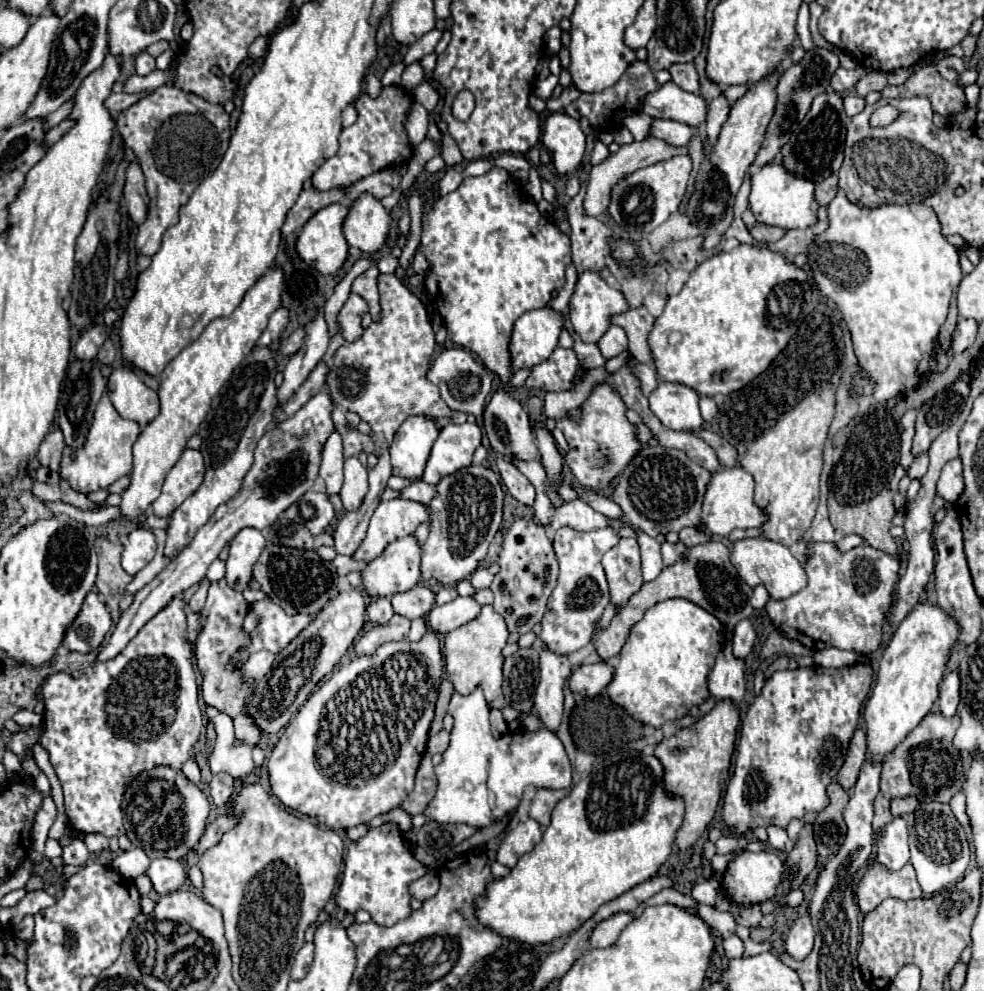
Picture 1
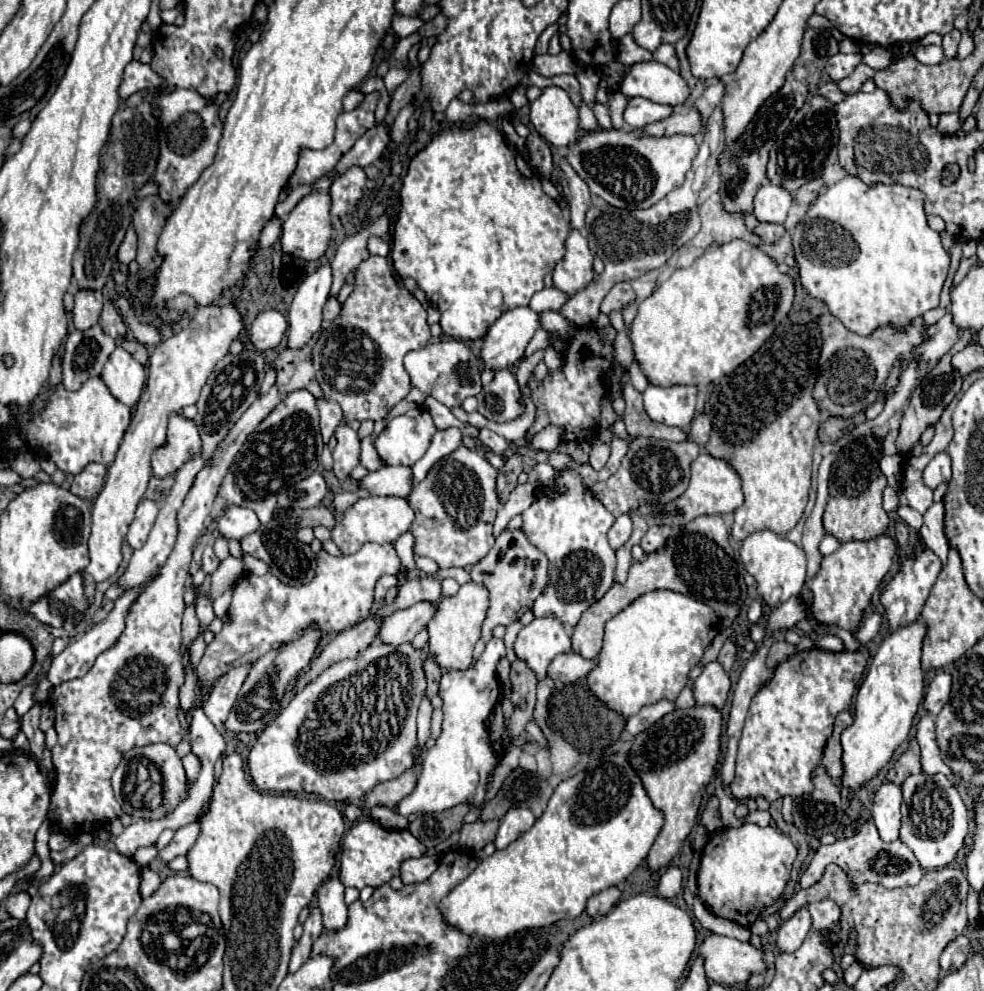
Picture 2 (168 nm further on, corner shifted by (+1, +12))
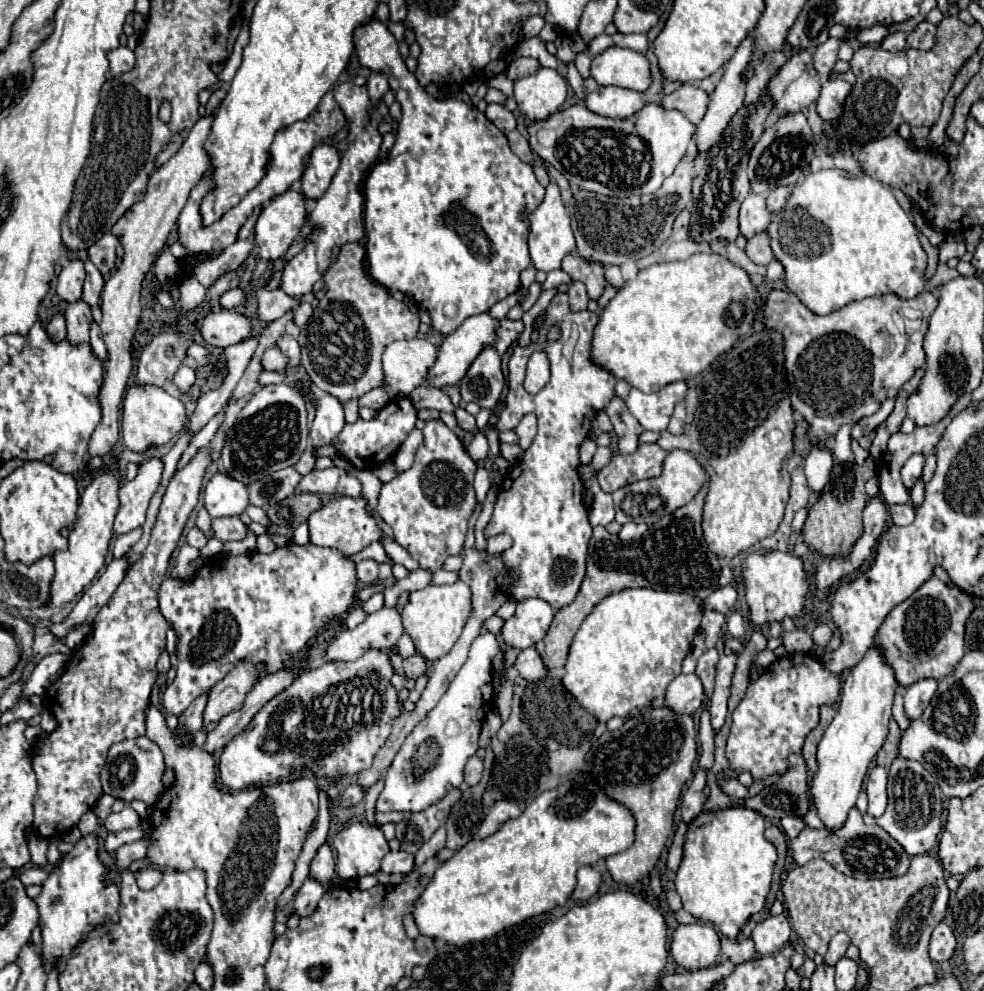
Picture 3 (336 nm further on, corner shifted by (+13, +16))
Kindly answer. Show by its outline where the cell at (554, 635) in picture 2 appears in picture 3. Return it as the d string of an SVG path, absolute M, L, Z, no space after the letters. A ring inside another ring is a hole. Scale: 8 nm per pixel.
M529 598L517 602L517 610L513 618L505 620L501 628L505 644L515 646L519 650L535 646L539 640L543 640L553 616L555 612L551 604L547 604L541 598Z

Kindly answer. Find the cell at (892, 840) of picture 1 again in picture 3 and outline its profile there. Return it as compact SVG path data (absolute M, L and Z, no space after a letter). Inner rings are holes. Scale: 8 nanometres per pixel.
M881 766L871 768L871 772L867 776L865 792L869 798L867 814L875 816L875 818L881 816L887 806L887 770L885 768L881 768Z

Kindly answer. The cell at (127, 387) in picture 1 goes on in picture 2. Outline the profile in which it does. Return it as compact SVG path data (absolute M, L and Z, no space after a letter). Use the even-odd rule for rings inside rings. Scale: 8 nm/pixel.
M117 346L105 362L101 378L117 400L129 408L135 408L145 388L147 374L145 368L125 348Z

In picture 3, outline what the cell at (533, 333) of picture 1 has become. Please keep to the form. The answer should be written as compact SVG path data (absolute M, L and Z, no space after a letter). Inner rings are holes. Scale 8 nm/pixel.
M485 312L485 314L477 314L477 316L467 318L455 332L451 332L449 336L445 336L445 340L441 342L441 346L437 348L437 360L429 368L427 376L425 376L425 384L431 386L431 388L443 388L443 386L449 386L449 384L457 384L465 376L467 368L477 358L477 354L485 346L493 346L497 324L499 322Z

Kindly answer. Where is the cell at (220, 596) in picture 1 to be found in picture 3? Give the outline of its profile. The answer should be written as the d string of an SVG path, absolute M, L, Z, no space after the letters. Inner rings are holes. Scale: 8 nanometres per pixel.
M197 526L191 528L185 538L187 538L187 544L189 544L189 546L195 546L195 548L203 548L203 546L207 544L207 540L209 540L207 534L205 534L203 530L199 530Z

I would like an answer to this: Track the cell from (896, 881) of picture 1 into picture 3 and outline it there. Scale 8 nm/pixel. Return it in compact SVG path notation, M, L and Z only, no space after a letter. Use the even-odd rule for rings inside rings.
M855 806L849 810L849 818L847 818L845 826L835 834L829 834L825 830L817 830L817 828L809 828L809 826L803 828L791 840L791 854L799 866L803 866L805 862L809 862L813 858L823 858L835 870L839 870L847 876L853 876L857 880L893 878L893 876L905 874L909 868L909 856L905 856L905 850L901 848L901 844L897 844L881 826L865 824L863 814Z

